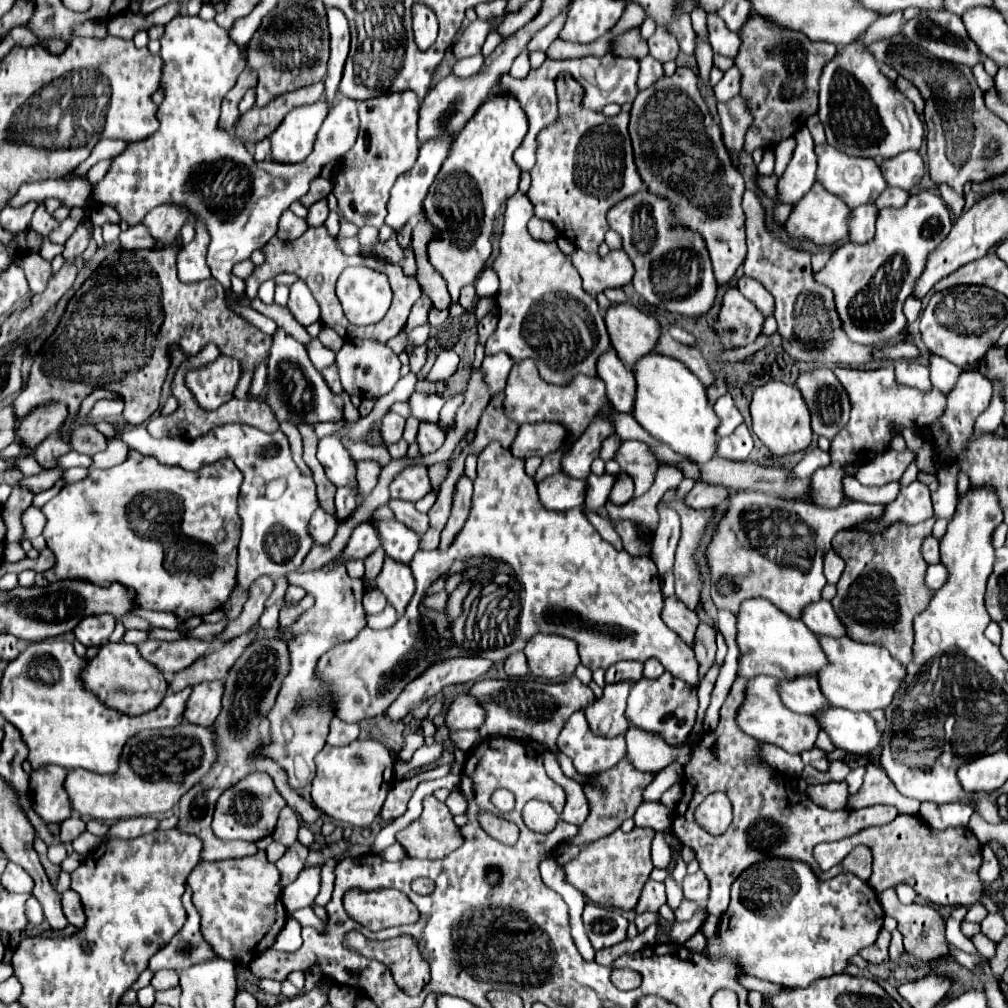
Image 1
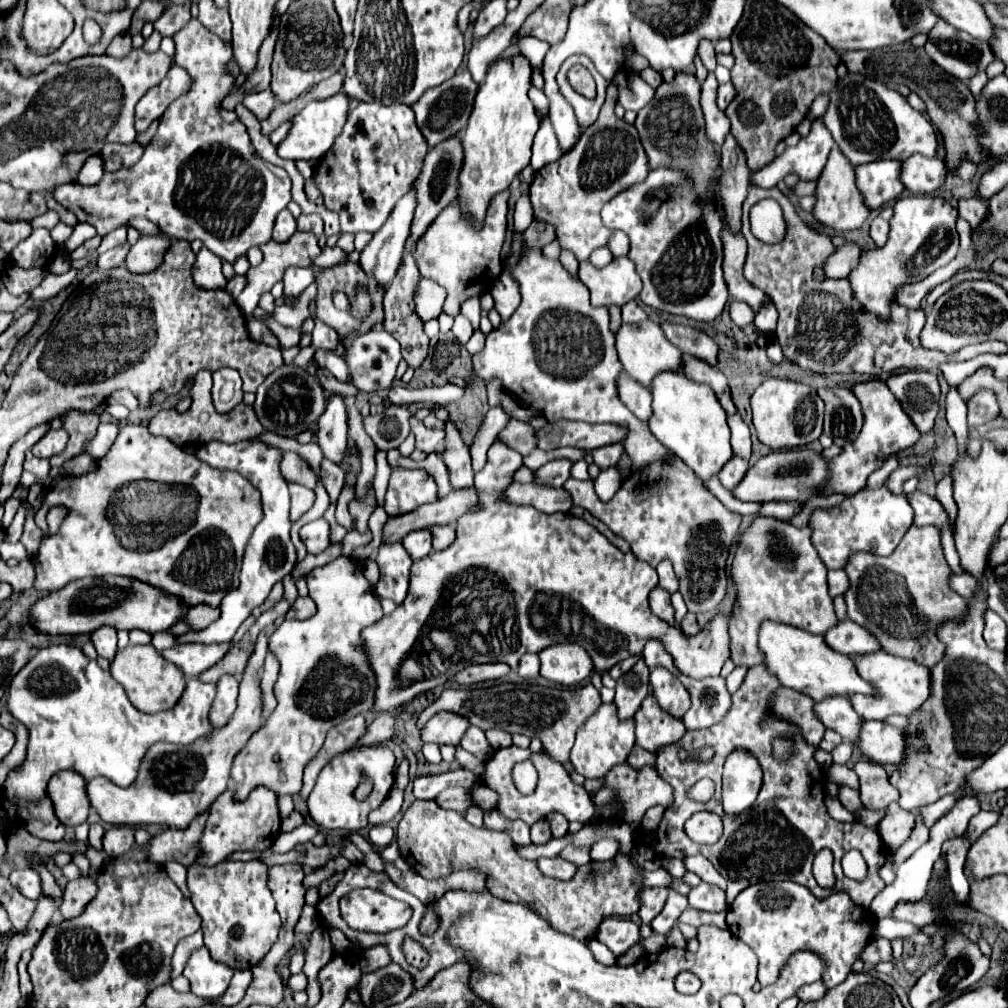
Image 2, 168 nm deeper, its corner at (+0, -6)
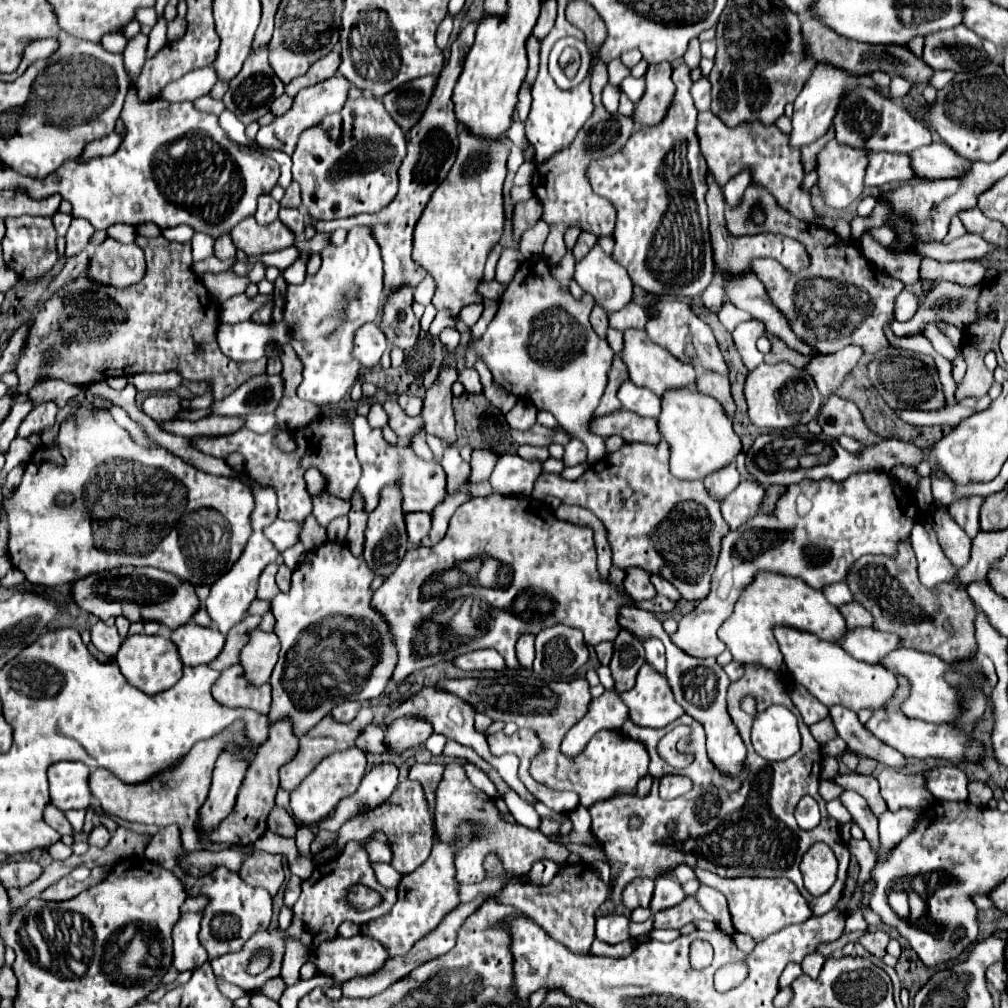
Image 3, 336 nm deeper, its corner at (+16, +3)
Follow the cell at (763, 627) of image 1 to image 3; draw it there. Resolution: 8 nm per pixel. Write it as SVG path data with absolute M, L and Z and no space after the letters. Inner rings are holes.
M774 627L772 631L778 641L780 653L784 655L784 665L788 673L792 675L792 679L804 685L826 707L844 705L852 711L860 711L864 707L878 711L892 697L896 689L896 675L886 671L884 667L880 665L876 667L876 665L852 659L836 643L818 639L816 635L808 631L790 629L790 627Z

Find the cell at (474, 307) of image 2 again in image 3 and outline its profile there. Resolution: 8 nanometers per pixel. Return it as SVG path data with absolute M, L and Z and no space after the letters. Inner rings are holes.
M438 311L438 315L434 317L434 321L430 325L430 333L440 335L440 331L446 327L456 329L456 319L452 319L452 315L448 315L448 311Z

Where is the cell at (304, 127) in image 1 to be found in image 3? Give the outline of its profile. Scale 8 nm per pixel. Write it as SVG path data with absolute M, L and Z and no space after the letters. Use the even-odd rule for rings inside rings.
M332 75L326 81L320 81L320 83L312 85L312 87L308 87L308 89L302 89L294 97L294 103L292 103L292 107L290 107L288 113L284 113L282 117L276 117L266 127L260 127L260 131L256 135L258 145L260 147L276 147L276 149L284 151L286 155L292 155L294 149L296 149L296 143L298 143L298 139L302 135L302 131L306 131L308 127L314 127L316 123L320 123L326 115L336 113L336 111L342 109L342 105L346 103L348 87L350 87L350 83L342 75Z

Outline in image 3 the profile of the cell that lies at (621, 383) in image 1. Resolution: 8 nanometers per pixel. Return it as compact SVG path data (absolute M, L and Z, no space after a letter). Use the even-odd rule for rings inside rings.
M624 381L618 391L622 407L638 413L640 417L656 417L660 413L660 397L644 387L636 387L632 381Z

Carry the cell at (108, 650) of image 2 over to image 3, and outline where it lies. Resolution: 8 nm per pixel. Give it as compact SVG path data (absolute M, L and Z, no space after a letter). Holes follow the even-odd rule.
M98 621L92 629L90 629L90 637L92 637L92 643L98 651L114 657L116 651L120 649L122 645L122 637L118 635L116 627L108 627L106 623Z

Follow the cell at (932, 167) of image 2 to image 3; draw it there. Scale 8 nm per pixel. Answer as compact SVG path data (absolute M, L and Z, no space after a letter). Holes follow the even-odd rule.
M930 143L928 147L920 147L910 153L912 157L912 171L916 171L916 177L922 179L946 179L962 175L970 161L954 153L944 143Z

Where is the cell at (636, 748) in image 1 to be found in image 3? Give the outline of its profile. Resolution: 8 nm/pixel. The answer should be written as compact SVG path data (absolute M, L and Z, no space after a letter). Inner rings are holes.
M650 665L640 667L636 685L622 693L622 699L630 709L630 719L640 727L662 729L684 713L674 701L666 677L656 673Z

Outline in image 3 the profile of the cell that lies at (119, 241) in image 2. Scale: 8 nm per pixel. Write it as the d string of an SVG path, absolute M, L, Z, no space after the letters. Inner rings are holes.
M112 225L108 229L108 237L122 241L122 243L132 243L136 239L134 235L134 225Z

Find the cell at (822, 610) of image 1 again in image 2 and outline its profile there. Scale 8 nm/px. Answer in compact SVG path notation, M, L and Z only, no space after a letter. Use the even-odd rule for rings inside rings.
M852 620L840 622L836 628L828 630L828 634L824 634L824 640L830 648L846 656L872 654L872 652L882 650L876 636L872 636L866 628L854 624Z

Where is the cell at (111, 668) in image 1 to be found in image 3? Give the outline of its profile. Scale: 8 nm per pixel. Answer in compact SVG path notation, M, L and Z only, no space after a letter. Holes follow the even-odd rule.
M144 633L128 635L120 651L116 653L114 661L120 667L120 673L126 677L126 681L132 687L144 691L146 695L156 695L156 693L162 693L164 689L170 689L182 677L182 661L178 657L176 647L160 635L154 635L154 637L148 637Z

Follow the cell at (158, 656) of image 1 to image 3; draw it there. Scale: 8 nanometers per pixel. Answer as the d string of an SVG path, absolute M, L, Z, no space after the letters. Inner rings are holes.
M186 623L168 635L176 645L178 655L184 665L204 665L210 663L224 647L226 637L214 629L198 627L196 623Z

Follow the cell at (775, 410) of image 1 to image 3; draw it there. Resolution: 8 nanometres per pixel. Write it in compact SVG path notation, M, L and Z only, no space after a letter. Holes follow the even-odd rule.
M762 363L748 373L744 385L744 397L748 403L748 417L756 427L762 429L788 429L796 425L806 425L814 419L820 409L822 397L812 381L800 369L794 369L786 363L766 365Z

